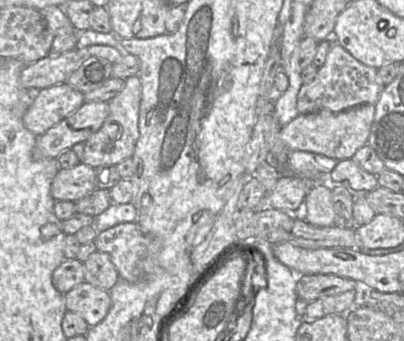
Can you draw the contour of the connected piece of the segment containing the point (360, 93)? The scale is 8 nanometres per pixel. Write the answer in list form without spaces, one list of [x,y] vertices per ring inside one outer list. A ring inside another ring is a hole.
[[[336,43],[327,54],[325,63],[319,67],[315,78],[303,84],[299,90],[299,114],[309,114],[323,109],[340,112],[363,104],[374,104],[385,87],[378,82],[377,70],[364,65]]]

